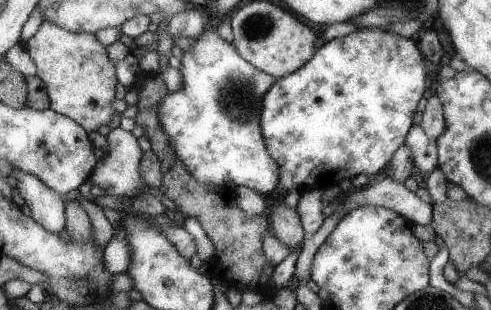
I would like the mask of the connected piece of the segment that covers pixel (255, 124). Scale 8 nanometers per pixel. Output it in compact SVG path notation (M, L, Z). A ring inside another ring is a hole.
M215 28L202 29L194 39L192 47L187 51L182 51L180 65L178 70L181 73L181 85L177 91L167 92L163 97L162 102L159 102L157 113L158 120L162 129L168 137L171 149L176 153L176 156L184 163L185 169L197 180L203 183L213 184L217 188L225 189L225 183L233 183L235 187L248 187L256 194L271 193L271 190L278 187L279 168L266 149L265 141L260 132L260 108L262 107L262 97L266 95L271 85L274 84L275 78L271 74L266 74L263 70L257 69L251 62L239 55L233 44L224 41L217 34Z

